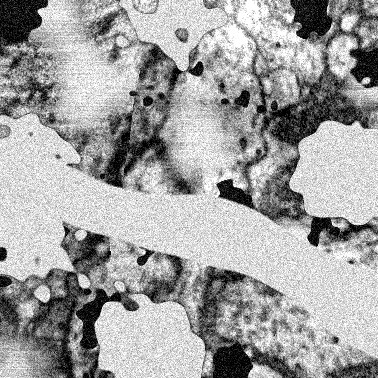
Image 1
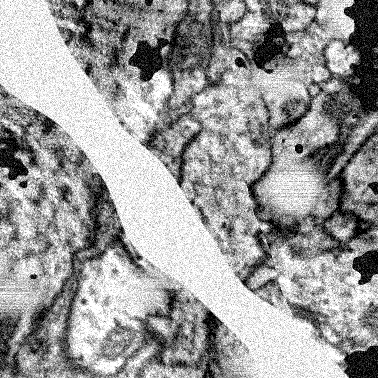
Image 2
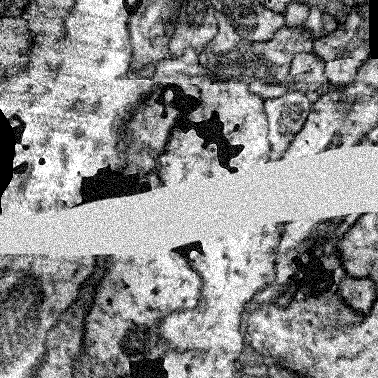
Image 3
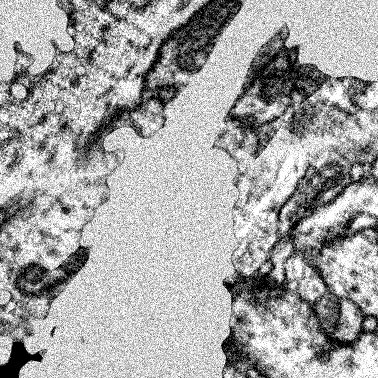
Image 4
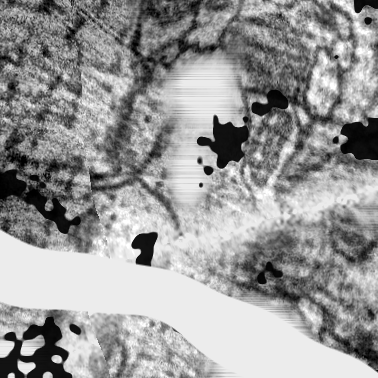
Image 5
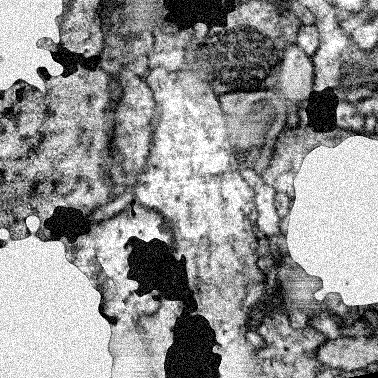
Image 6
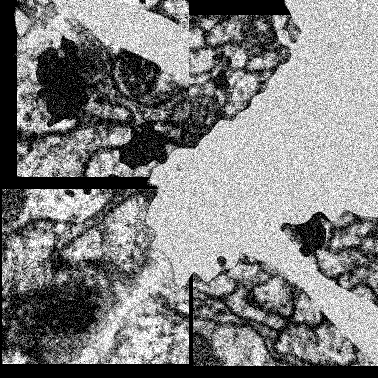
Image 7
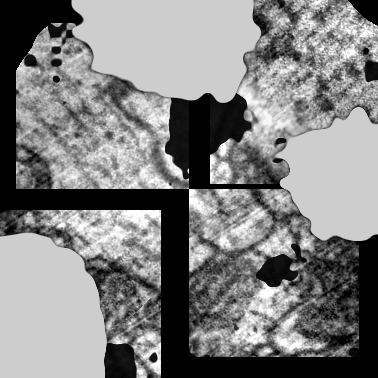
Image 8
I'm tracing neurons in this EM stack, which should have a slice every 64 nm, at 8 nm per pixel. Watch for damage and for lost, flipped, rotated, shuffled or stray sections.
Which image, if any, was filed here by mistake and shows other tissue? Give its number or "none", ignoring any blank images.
7

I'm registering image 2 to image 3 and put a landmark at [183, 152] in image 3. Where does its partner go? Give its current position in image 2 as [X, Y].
[196, 188]

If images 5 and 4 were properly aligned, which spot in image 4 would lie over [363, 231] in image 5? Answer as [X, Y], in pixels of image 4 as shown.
[348, 336]

